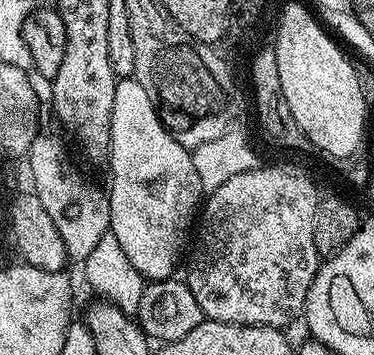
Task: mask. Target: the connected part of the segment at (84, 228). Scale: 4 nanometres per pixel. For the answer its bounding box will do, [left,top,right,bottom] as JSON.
[25,131,111,262]

